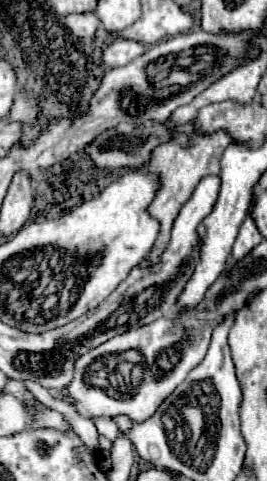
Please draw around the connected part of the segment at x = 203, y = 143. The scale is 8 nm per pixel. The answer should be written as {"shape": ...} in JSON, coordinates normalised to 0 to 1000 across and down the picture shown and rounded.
{"shape":[[[820,270],[813,279],[730,279],[723,299],[700,299],[700,283],[663,283],[663,287],[648,287],[648,295],[625,295],[618,304],[596,304],[573,316],[573,328],[558,337],[558,358],[596,366],[596,395],[588,395],[573,420],[558,424],[551,441],[603,466],[603,482],[573,507],[566,528],[536,541],[528,553],[558,557],[603,541],[603,528],[625,516],[625,503],[640,495],[640,474],[648,474],[648,462],[655,462],[678,428],[715,412],[730,387],[745,383],[745,374],[760,366],[820,362],[820,337],[828,337],[835,312],[858,299],[865,299],[865,287],[835,270]]]}

